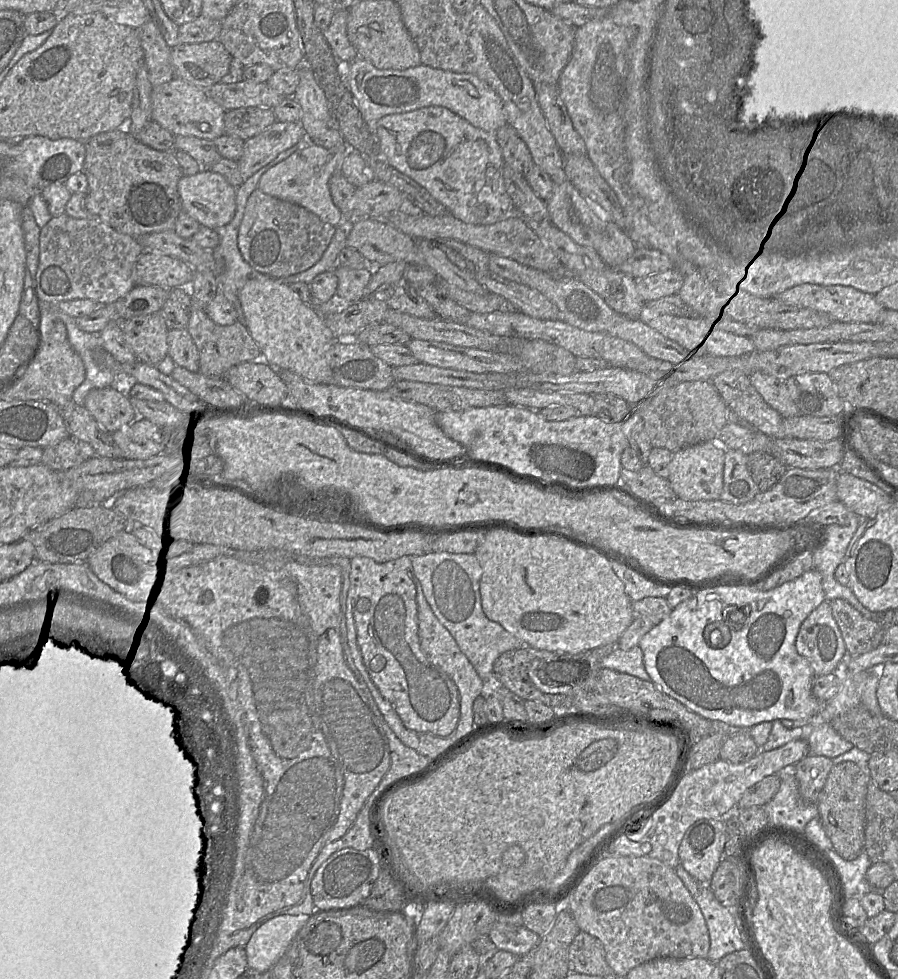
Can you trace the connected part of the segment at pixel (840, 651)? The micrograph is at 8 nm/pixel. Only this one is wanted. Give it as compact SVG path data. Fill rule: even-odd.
M829 601L822 602L803 621L796 637L797 652L810 664L815 676L836 672L847 658L847 649L841 631L832 615Z

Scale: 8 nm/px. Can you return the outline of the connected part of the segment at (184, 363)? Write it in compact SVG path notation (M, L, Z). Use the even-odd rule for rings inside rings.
M170 329L167 336L168 355L175 365L190 372L199 371L199 355L191 335L186 329Z

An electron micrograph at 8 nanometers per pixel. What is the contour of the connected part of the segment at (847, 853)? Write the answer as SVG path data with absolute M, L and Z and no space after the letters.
M851 761L842 762L833 766L819 794L817 806L823 828L833 844L833 850L848 861L856 859L864 851L865 807L869 779L870 775L866 775L856 763Z

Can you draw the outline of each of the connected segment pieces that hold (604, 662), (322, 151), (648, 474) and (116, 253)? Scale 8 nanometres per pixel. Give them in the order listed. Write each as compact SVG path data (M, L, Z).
M639 646L629 650L616 648L601 660L601 667L635 676L644 681L651 681L645 670L643 652Z
M311 142L302 143L297 151L268 169L260 177L257 189L270 196L304 207L323 222L336 227L345 217L332 200L329 181L331 176L339 171L342 159L351 151L354 150L347 143L332 149L326 149Z
M644 465L638 470L622 469L620 483L648 501L662 502L678 498L667 479L658 476L651 467Z
M63 213L40 231L35 291L42 304L91 299L99 305L116 302L134 286L135 266L144 252L139 239L122 234L96 218L76 219Z

